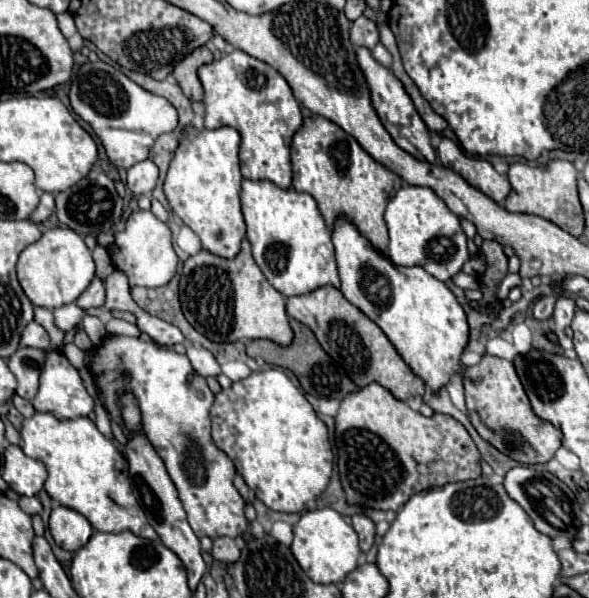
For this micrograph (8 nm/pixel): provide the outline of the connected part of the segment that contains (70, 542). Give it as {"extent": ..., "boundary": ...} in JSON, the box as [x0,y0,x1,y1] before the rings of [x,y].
{"extent":[49,507,91,551],"boundary":[[[55,507],[49,519],[49,531],[55,543],[65,551],[79,551],[91,537],[91,523],[69,507]]]}

